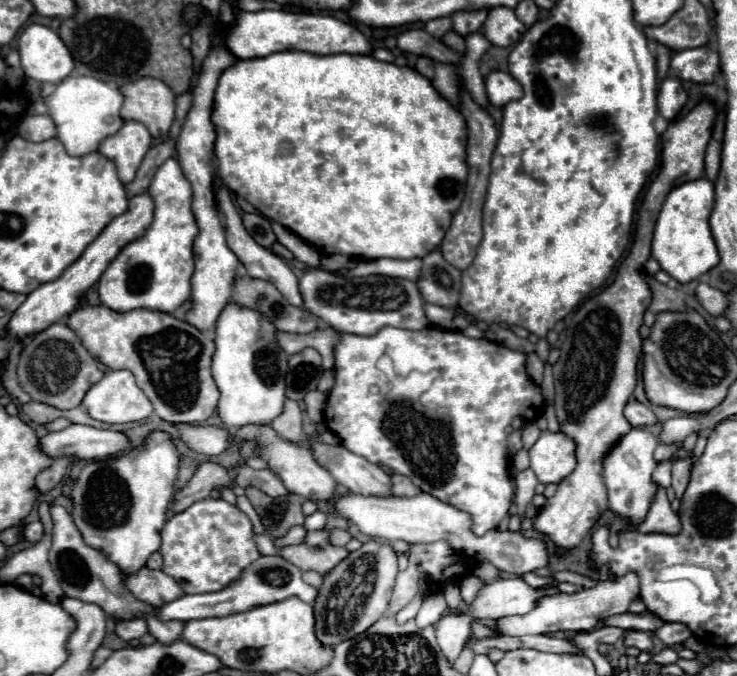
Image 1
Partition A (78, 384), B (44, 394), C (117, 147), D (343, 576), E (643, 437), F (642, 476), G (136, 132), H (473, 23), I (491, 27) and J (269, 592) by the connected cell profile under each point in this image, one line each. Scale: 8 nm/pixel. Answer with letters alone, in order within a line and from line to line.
A B
C G
D
E F
H
I
J

